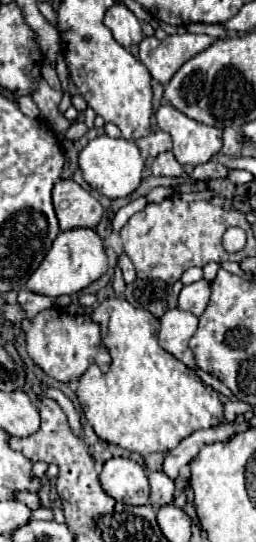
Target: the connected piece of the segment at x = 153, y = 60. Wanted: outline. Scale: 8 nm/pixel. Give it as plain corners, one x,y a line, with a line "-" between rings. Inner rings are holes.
193,33
169,35
165,41
159,41
157,37
145,37
139,43
139,59
145,63
151,77
165,85
185,61
201,53
213,41
215,37

